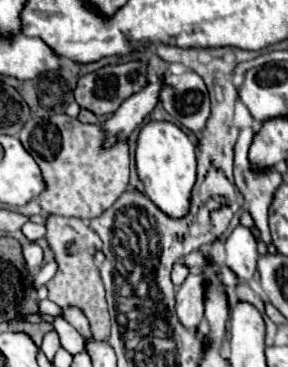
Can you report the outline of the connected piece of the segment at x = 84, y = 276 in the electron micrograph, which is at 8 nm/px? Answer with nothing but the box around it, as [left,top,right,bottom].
[46,216,110,340]

